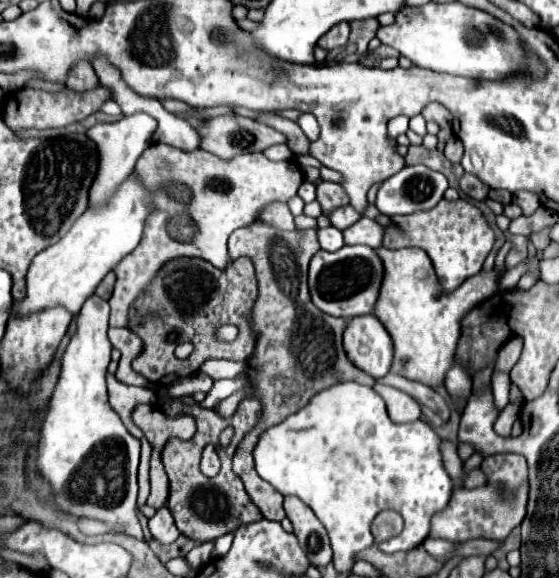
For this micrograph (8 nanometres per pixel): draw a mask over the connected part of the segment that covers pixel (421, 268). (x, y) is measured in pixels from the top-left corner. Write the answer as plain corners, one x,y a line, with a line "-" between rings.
381,246
375,252
379,252
385,272
383,286
379,290
379,302
375,302
373,314
379,318
379,322
383,322
395,346
395,360
391,364
391,372
431,388
443,386
447,370
455,364
461,318
479,302
487,300
493,292
497,292
503,272
497,268
491,268
489,272
481,270
453,292
443,292
435,276
433,264
421,248
389,250

